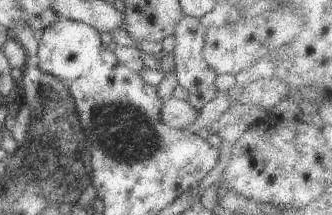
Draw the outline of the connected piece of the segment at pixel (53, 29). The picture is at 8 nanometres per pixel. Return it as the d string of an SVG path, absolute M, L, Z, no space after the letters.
M57 19L52 26L47 25L40 34L35 65L40 68L40 72L46 72L69 83L86 74L91 63L103 50L101 44L100 33L92 26L84 22Z

